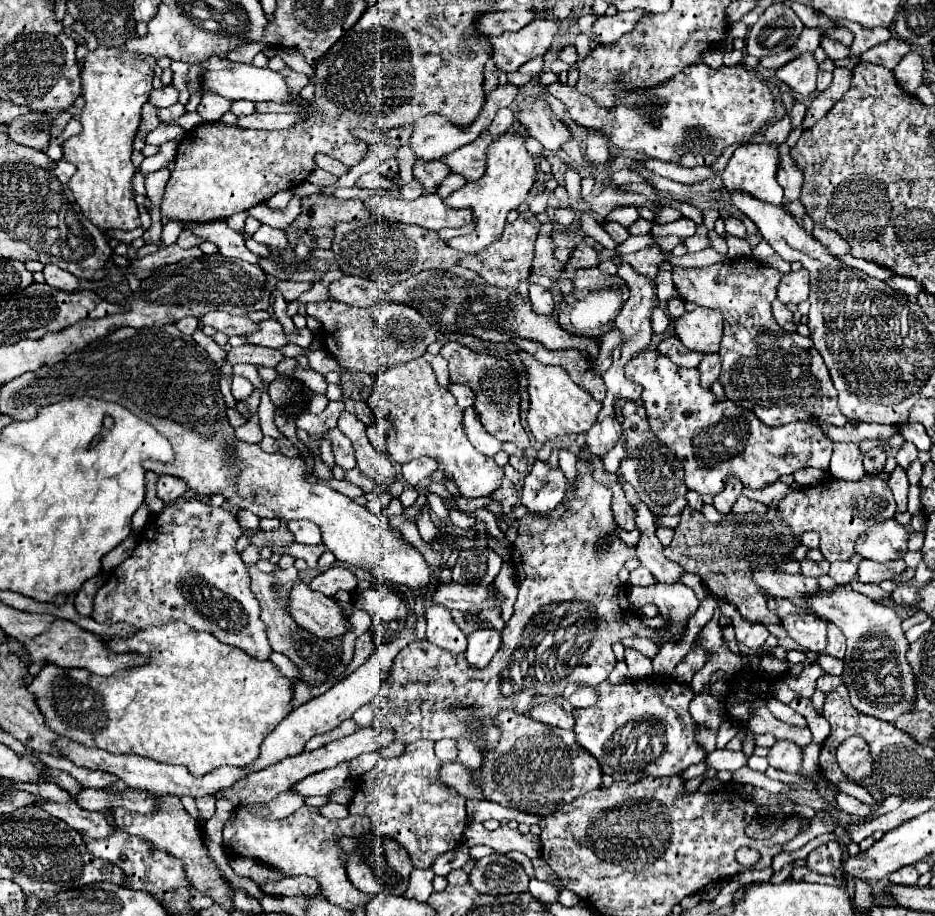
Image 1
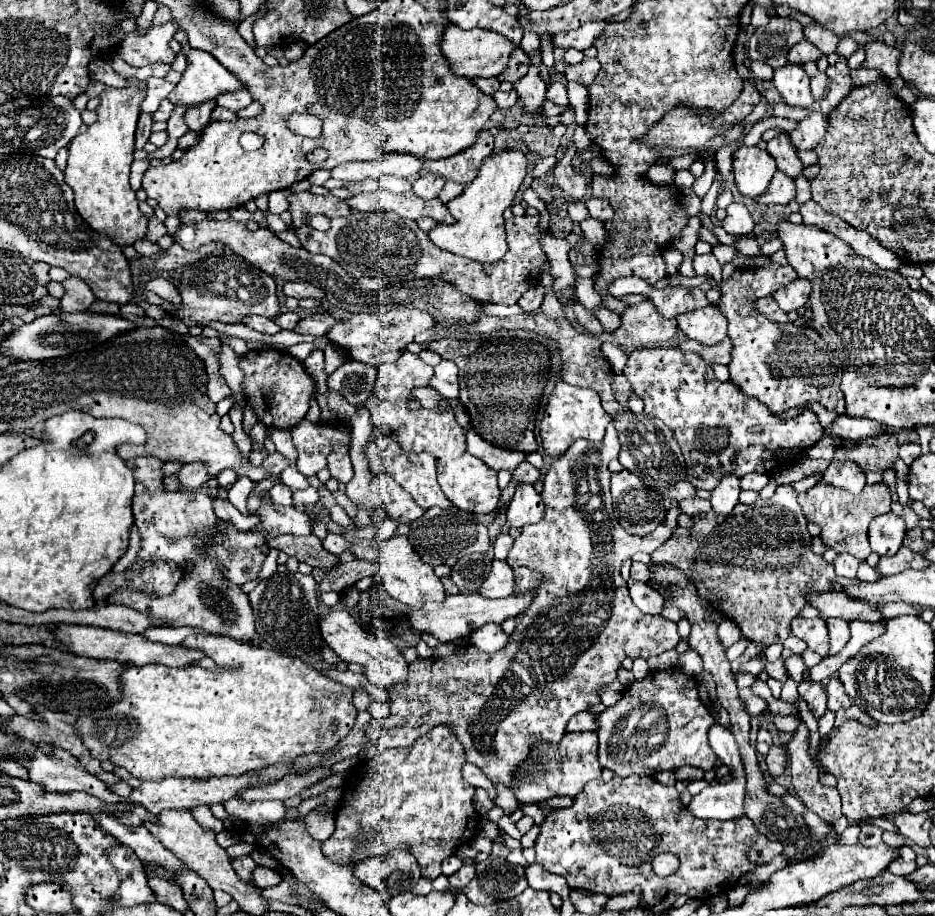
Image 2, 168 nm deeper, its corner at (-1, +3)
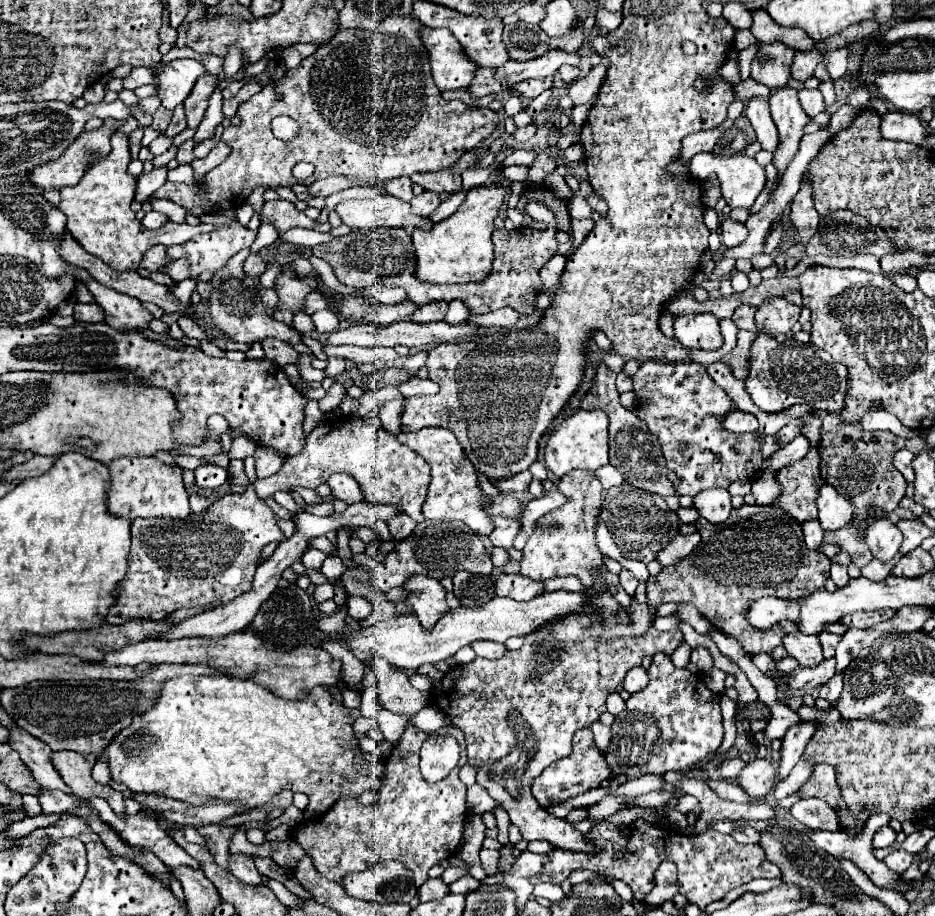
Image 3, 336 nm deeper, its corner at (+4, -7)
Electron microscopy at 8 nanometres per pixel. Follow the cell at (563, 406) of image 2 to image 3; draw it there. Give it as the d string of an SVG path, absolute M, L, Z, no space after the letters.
M576 410L572 416L564 418L548 436L544 460L546 468L556 476L564 476L574 468L594 472L600 466L608 464L608 416L600 410Z

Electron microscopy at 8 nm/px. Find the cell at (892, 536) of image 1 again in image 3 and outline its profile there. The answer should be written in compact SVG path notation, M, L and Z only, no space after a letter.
M878 518L866 528L866 544L874 558L890 562L902 544L902 532L888 518Z

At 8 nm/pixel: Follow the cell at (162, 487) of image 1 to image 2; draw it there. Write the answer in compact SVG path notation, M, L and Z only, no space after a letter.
M193 464L193 466L183 466L179 470L179 480L183 488L199 488L209 480L209 472L205 472L205 466Z

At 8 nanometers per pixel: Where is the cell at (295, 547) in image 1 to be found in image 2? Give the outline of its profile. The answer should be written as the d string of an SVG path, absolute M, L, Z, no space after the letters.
M329 534L329 536L323 540L323 548L337 556L337 554L343 554L345 550L349 550L349 540L343 538L343 536L337 536L337 534Z

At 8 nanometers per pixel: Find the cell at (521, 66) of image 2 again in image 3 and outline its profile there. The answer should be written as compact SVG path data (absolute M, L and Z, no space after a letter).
M480 68L476 72L476 80L472 82L472 96L488 96L488 94L498 94L506 90L506 80L496 80L492 68Z

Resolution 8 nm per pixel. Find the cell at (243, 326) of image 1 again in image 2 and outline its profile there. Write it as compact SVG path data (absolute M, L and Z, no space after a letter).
M249 316L249 318L245 318L245 326L253 328L257 332L263 332L263 334L277 334L277 332L281 332L281 328L273 320L263 318L263 316Z

